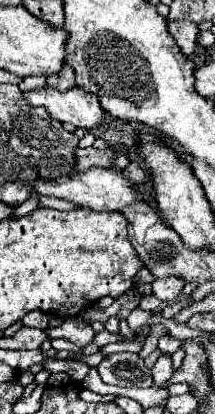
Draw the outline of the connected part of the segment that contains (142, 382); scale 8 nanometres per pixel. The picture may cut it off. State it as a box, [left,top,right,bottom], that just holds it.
[98,352,154,388]

